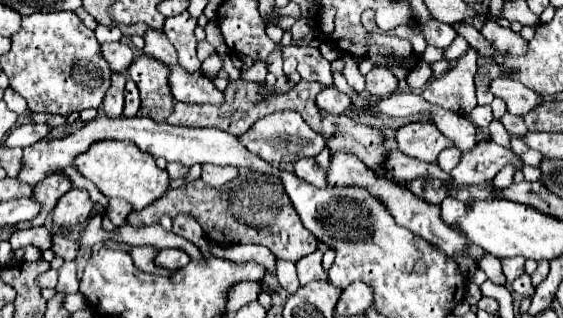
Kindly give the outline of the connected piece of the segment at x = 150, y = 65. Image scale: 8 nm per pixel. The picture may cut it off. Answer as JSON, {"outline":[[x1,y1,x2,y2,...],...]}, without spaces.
{"outline":[[138,53,138,57,130,63,126,73,130,75,130,79,134,79,134,83,140,89,140,113,154,121,166,121,170,109,174,107,170,87,166,85,166,73,170,73,170,69,162,61]]}

